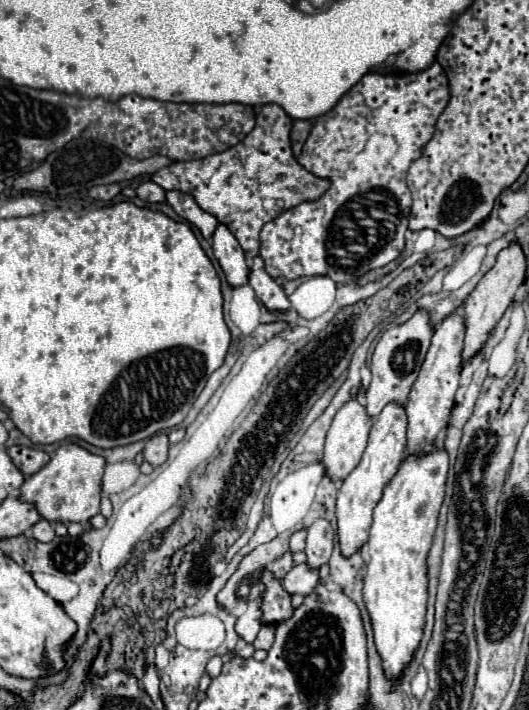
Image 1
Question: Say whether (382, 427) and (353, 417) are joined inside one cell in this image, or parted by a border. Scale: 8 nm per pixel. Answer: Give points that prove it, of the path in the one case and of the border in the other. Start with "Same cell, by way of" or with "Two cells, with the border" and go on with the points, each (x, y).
Two cells, with the border (343, 481), (361, 461), (361, 456), (365, 451), (369, 432), (373, 425), (373, 418)

